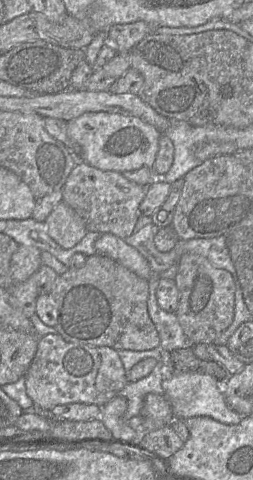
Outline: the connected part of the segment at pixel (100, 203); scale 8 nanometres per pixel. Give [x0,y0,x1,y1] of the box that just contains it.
[62,161,146,239]

